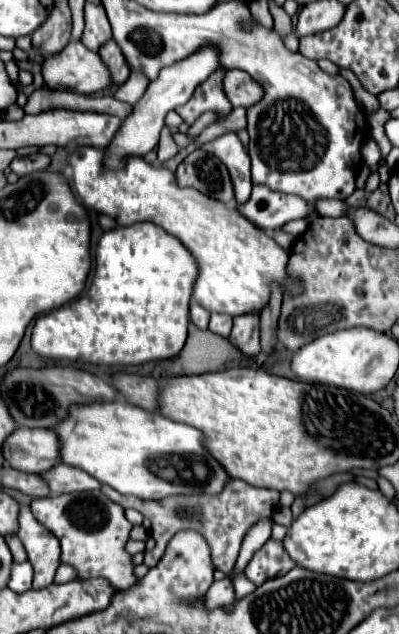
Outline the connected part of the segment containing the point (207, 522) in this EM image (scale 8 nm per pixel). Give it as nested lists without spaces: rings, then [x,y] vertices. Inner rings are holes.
[[[228,479],[224,489],[218,495],[172,495],[172,497],[164,497],[160,501],[150,501],[150,499],[138,499],[138,497],[126,497],[120,495],[118,491],[114,491],[108,485],[102,485],[100,491],[110,497],[114,503],[122,505],[122,507],[132,507],[136,511],[140,511],[146,519],[150,519],[152,529],[150,535],[156,541],[156,547],[152,551],[146,551],[144,555],[144,563],[148,567],[154,567],[160,559],[162,553],[168,545],[168,541],[178,533],[178,531],[186,531],[192,529],[196,533],[200,533],[212,553],[212,563],[216,569],[224,571],[226,575],[234,569],[234,563],[238,559],[238,551],[242,545],[242,539],[246,535],[246,531],[262,517],[272,517],[274,507],[278,505],[278,491],[272,489],[258,489],[258,487],[250,487],[248,483],[242,483],[238,479]]]

